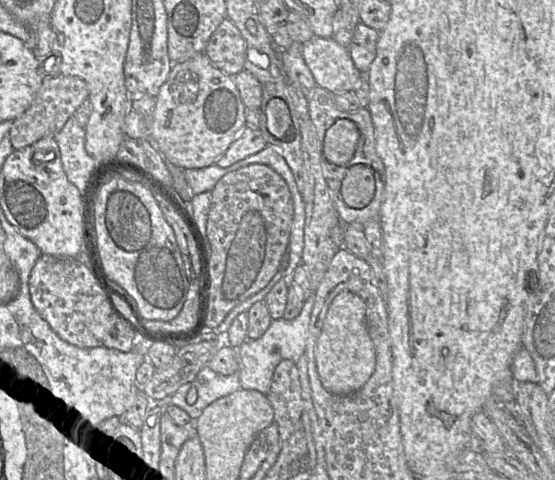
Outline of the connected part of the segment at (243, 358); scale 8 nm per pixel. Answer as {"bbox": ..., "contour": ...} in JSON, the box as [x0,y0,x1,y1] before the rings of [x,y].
{"bbox":[237,293,315,394],"contour":[[[315,293],[304,301],[300,314],[293,320],[284,318],[272,320],[266,332],[258,339],[247,339],[237,349],[240,368],[240,387],[246,390],[257,390],[267,394],[270,390],[274,371],[283,360],[292,360],[295,363],[305,354],[308,329],[311,320]]]}

